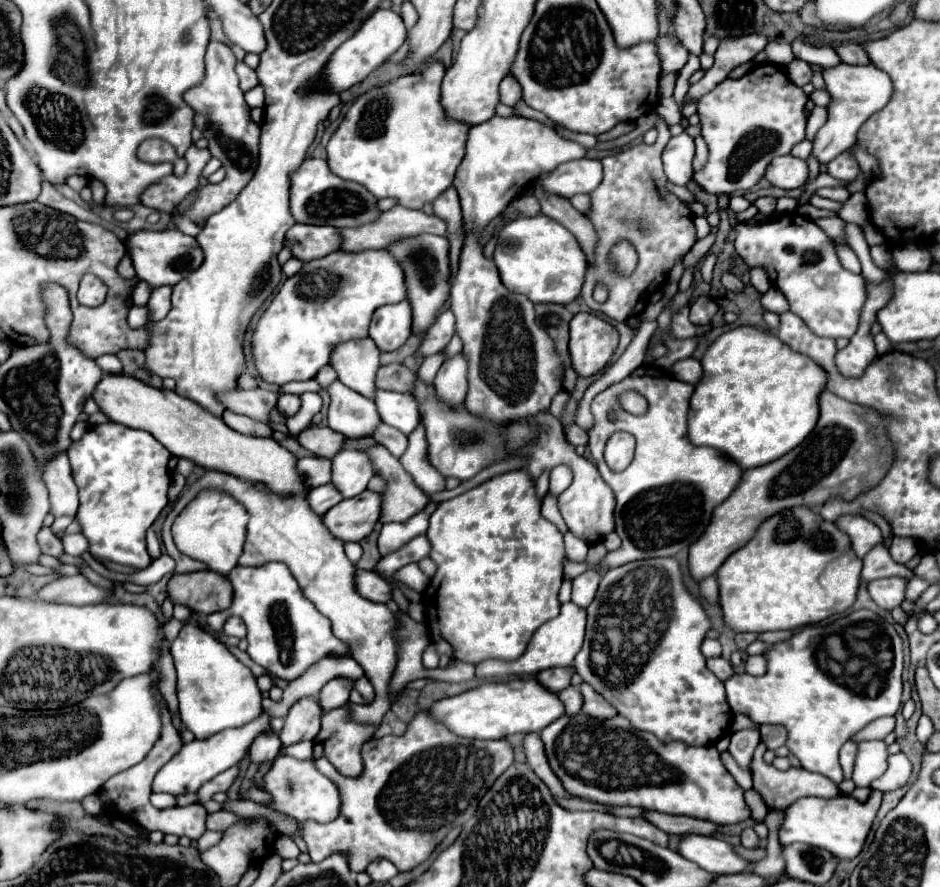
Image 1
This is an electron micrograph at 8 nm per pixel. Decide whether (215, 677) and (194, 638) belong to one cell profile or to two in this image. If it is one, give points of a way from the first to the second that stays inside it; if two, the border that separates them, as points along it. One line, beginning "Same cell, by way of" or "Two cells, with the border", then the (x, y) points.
Same cell, by way of (219, 669), (197, 648)

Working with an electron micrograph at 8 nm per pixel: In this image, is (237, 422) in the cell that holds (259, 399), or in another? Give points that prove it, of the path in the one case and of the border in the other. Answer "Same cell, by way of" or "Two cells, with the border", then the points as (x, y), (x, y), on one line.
Two cells, with the border (227, 409), (236, 414), (249, 416), (252, 420), (269, 424)

